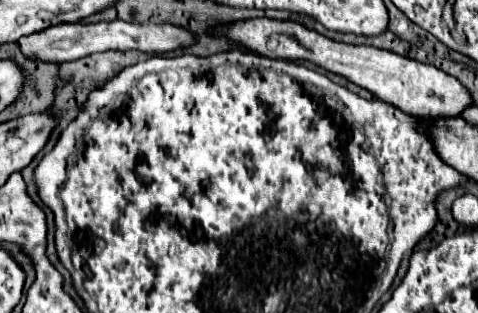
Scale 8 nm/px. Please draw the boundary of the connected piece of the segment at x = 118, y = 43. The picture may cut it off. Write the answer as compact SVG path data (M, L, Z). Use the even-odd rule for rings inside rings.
M110 21L110 23L58 23L52 27L46 27L38 33L24 35L18 39L18 45L24 53L24 57L36 59L36 61L46 61L46 63L64 63L64 61L76 61L80 57L98 53L98 51L108 51L108 49L118 49L118 51L128 51L128 49L138 49L138 51L154 51L154 53L166 53L174 51L184 45L192 45L194 35L182 27L176 25L134 25L134 23L124 23L124 21Z

